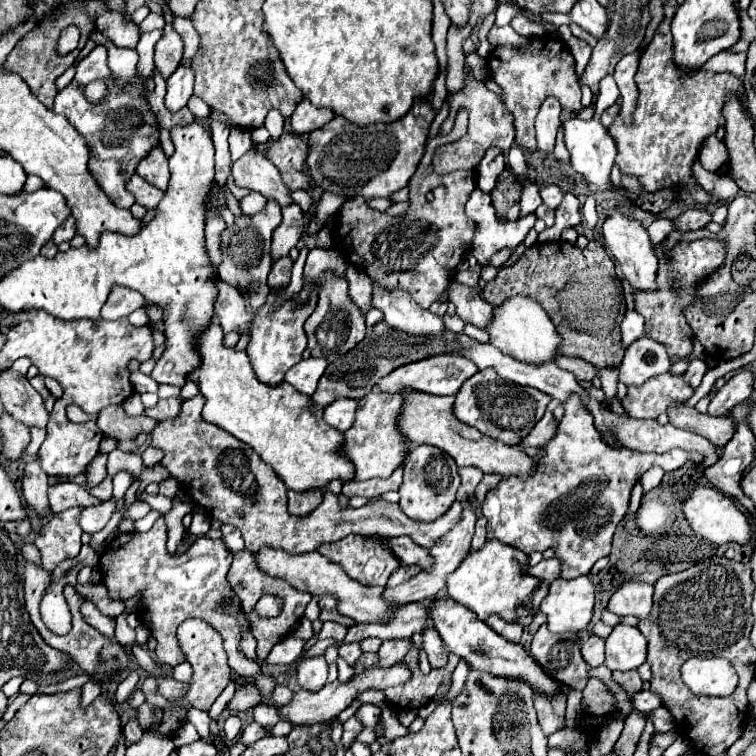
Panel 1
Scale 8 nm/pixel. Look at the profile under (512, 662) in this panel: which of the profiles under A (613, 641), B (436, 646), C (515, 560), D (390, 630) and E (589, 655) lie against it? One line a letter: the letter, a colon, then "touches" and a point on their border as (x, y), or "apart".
A: apart
B: touches (440, 637)
C: touches (466, 607)
D: touches (427, 612)
E: apart

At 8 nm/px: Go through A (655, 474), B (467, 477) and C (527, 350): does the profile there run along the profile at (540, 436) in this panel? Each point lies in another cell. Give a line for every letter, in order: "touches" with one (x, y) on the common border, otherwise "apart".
A: apart
B: apart
C: apart

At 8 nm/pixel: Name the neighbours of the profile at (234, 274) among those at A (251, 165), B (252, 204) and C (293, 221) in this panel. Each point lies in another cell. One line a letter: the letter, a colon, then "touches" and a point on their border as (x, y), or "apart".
A: touches (275, 201)
B: touches (257, 212)
C: touches (273, 232)

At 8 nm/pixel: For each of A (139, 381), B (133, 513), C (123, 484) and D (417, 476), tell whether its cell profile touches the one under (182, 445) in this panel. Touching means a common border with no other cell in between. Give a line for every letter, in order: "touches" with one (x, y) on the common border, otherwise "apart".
A: apart
B: apart
C: apart
D: touches (423, 521)

